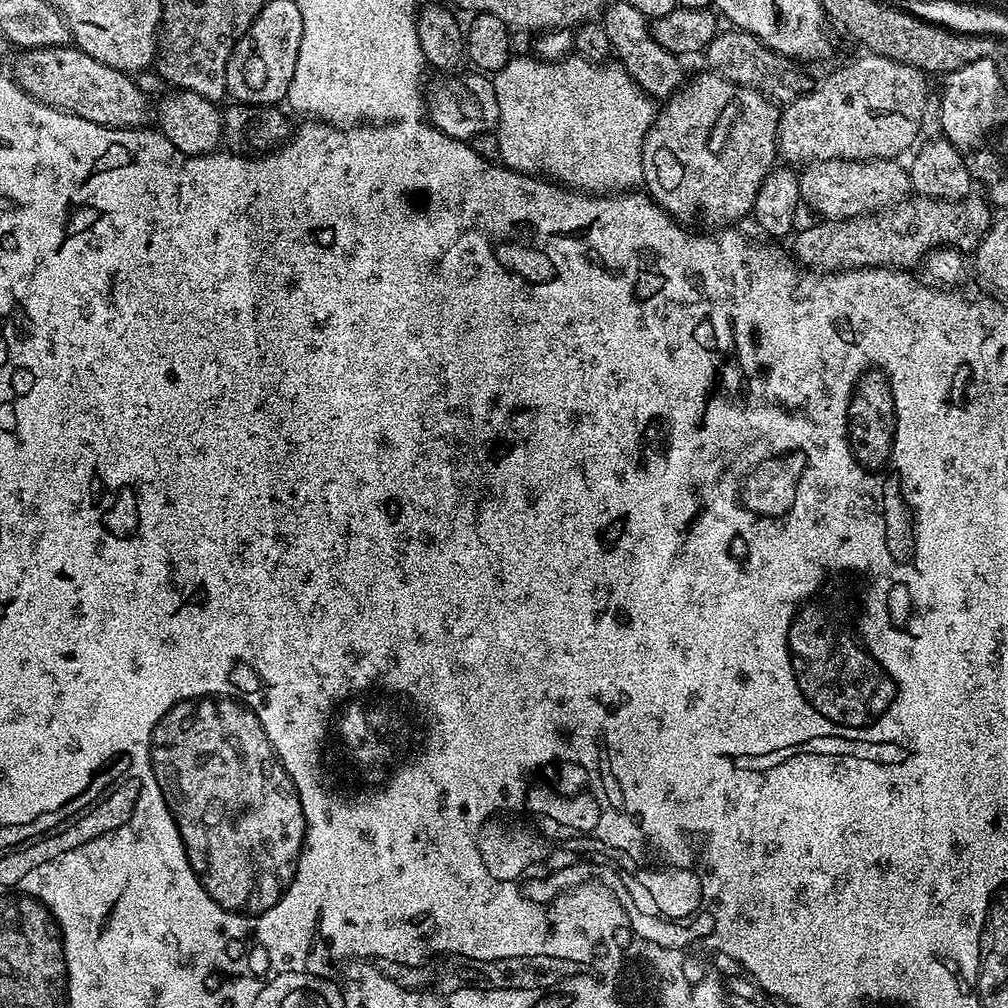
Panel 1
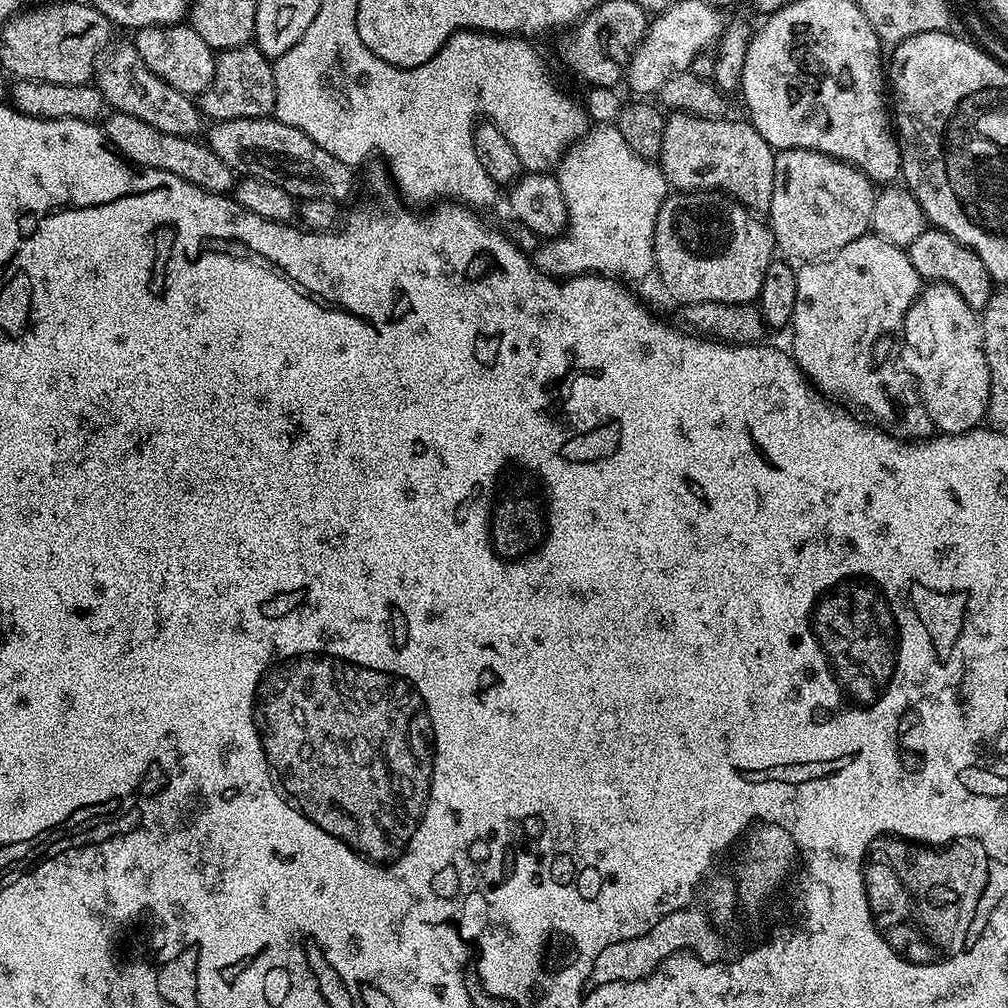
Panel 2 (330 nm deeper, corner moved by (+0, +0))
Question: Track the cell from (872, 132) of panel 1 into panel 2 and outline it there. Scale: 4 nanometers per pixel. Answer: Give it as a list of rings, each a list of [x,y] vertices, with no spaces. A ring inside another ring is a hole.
[[[805,148],[779,149],[774,158],[774,194],[770,198],[770,210],[766,213],[777,249],[792,262],[811,262],[831,257],[833,252],[871,229],[871,210],[874,209],[877,193],[873,181],[853,164]]]

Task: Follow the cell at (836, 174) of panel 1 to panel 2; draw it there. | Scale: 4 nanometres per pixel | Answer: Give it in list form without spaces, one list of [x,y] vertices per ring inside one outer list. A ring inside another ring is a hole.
[[[865,234],[859,236],[854,242],[842,246],[837,252],[833,252],[830,258],[821,258],[811,262],[801,263],[796,274],[796,281],[798,282],[798,294],[794,302],[794,314],[792,315],[790,325],[790,332],[793,332],[790,355],[799,368],[803,370],[805,376],[812,381],[816,391],[829,398],[835,398],[837,401],[843,402],[848,406],[860,404],[861,410],[865,412],[863,415],[867,417],[869,421],[883,426],[891,435],[897,438],[931,437],[934,432],[934,425],[931,422],[931,418],[927,416],[923,402],[920,400],[920,395],[917,392],[917,383],[901,364],[901,349],[898,347],[897,333],[904,327],[904,319],[906,318],[907,311],[910,310],[913,302],[915,302],[917,296],[919,296],[922,291],[921,278],[914,270],[907,251],[905,251],[903,247],[892,245],[890,242],[884,241],[878,235]]]

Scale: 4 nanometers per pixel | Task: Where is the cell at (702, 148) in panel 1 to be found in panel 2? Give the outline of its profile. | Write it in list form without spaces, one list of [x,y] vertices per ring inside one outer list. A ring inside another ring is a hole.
[[[673,191],[658,210],[658,222],[654,222],[655,275],[660,275],[664,288],[677,300],[677,305],[696,303],[751,304],[762,290],[762,278],[766,278],[766,266],[777,255],[776,240],[771,227],[759,215],[743,208],[731,196],[723,192]]]

